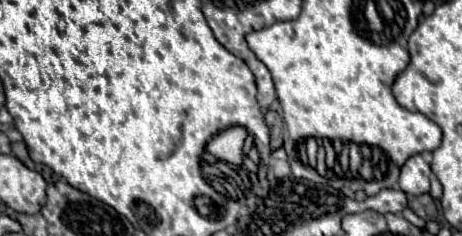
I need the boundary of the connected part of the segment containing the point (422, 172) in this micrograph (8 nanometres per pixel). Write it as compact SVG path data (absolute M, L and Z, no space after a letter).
M417 154L417 156L411 156L403 164L401 176L399 176L399 186L405 194L421 196L421 194L429 192L429 176L431 176L429 164L423 160L421 154Z

